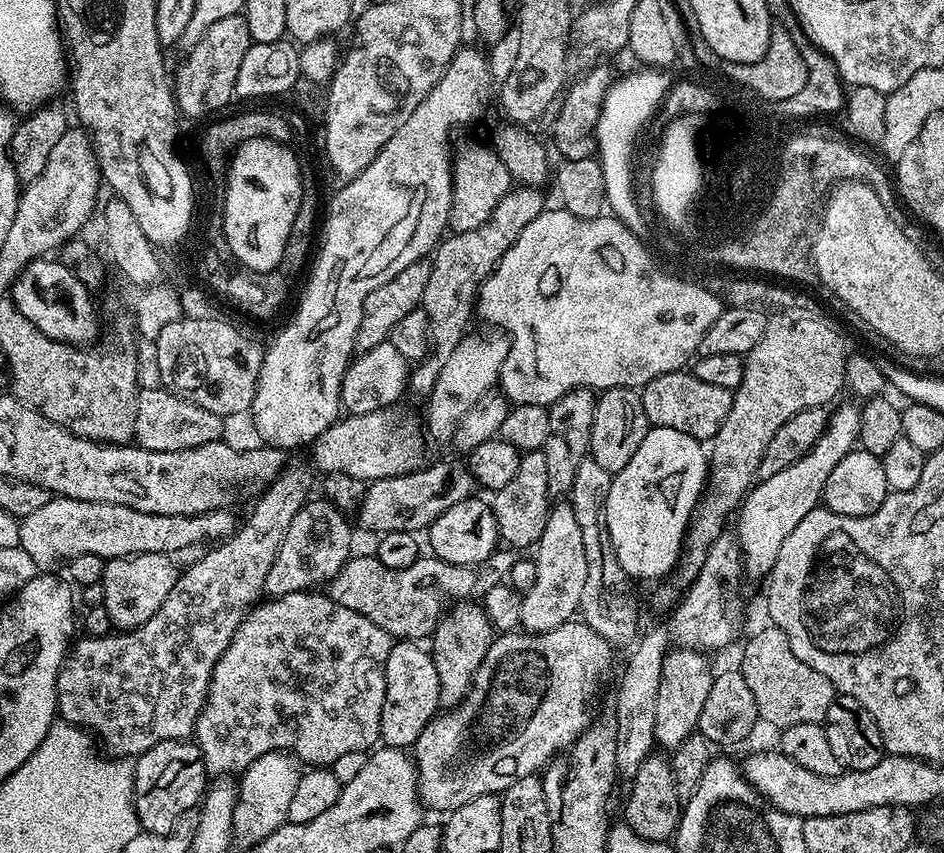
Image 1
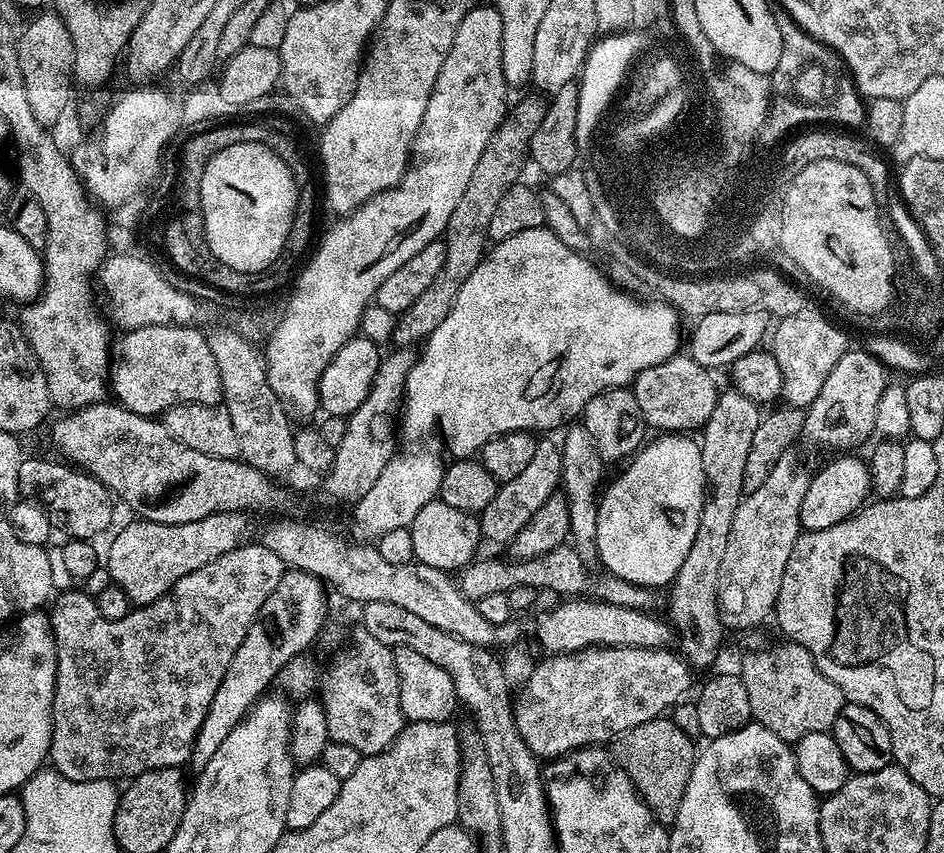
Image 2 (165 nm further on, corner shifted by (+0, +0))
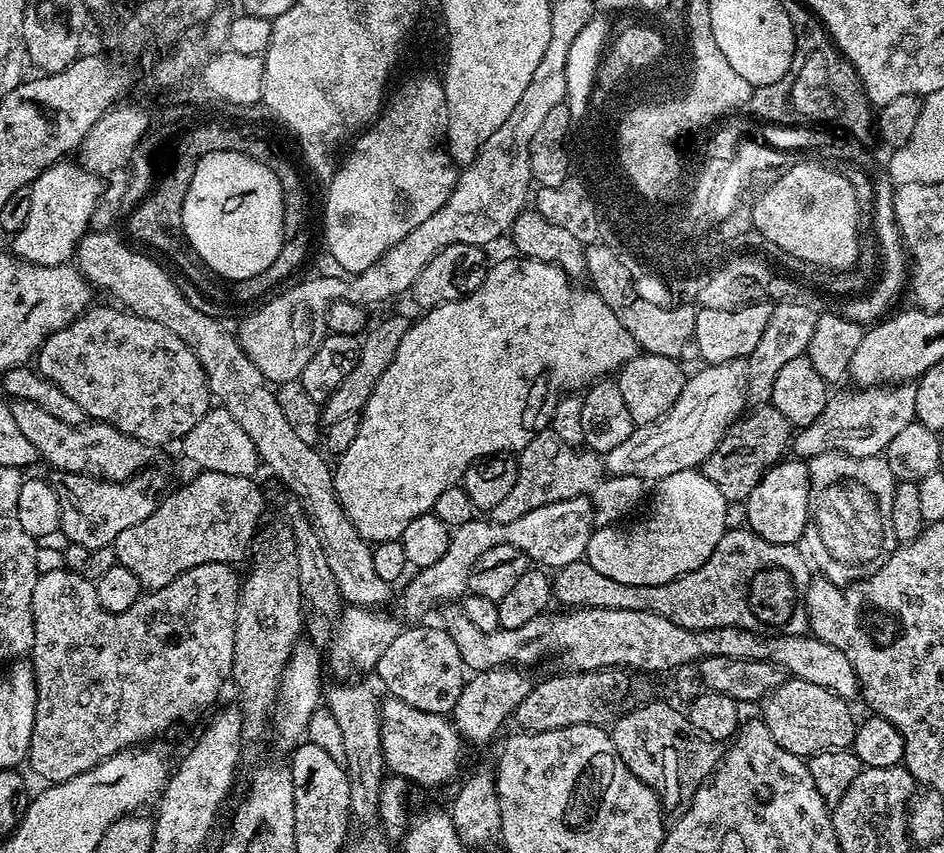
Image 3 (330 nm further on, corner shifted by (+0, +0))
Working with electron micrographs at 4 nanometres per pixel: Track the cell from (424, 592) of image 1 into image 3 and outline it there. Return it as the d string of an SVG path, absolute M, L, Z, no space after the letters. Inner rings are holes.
M741 526L741 528L729 527L722 534L718 546L714 546L714 554L710 554L710 558L706 558L706 562L702 562L702 566L698 566L698 570L690 570L686 574L658 586L630 586L626 582L614 582L614 578L606 578L606 574L594 570L594 566L590 566L587 559L575 560L570 562L570 566L555 569L554 575L551 577L552 594L555 603L557 605L559 603L564 604L560 606L568 610L574 608L642 610L643 612L653 612L662 618L670 618L670 622L690 630L738 628L738 622L740 622L740 596L742 596L740 594L740 584L746 584L748 576L754 570L754 564L758 564L760 554L771 545L770 542L760 539L747 526Z

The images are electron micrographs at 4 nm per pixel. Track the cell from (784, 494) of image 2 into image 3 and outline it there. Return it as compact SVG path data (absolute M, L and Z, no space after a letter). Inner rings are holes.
M911 383L892 387L866 386L852 391L856 392L844 392L841 396L829 395L822 414L818 414L810 426L795 433L790 448L797 457L811 458L827 452L844 452L848 456L878 456L916 419L916 390Z

